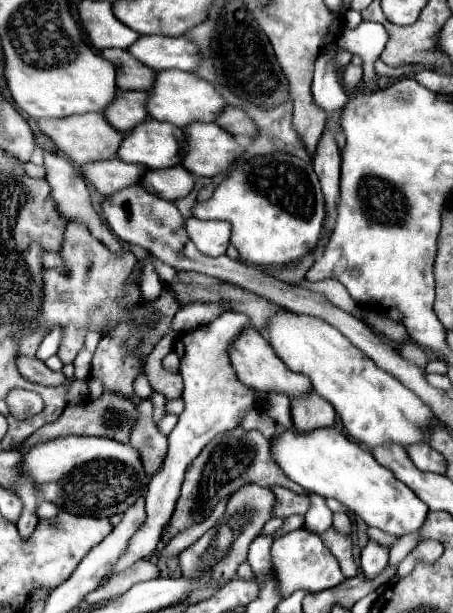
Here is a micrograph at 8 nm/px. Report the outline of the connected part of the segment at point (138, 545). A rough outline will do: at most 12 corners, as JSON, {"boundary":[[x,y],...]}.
{"boundary":[[249,320],[185,334],[185,410],[147,486],[147,520],[111,574],[153,554],[183,474],[255,406],[227,358]]}

